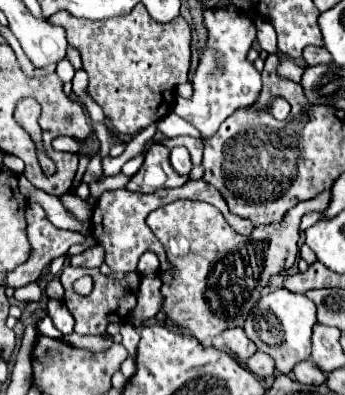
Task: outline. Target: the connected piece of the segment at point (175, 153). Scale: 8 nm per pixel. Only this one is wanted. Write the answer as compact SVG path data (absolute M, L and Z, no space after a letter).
M176 146L170 150L170 164L176 170L176 174L186 176L192 170L192 162L190 162L190 154L184 146Z

